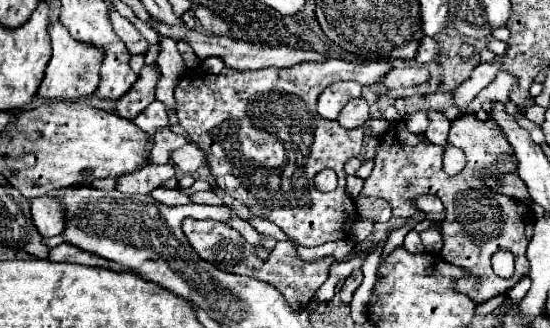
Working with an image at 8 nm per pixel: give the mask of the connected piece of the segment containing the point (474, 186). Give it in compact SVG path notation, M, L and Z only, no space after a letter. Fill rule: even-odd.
M462 114L452 120L448 144L460 148L466 154L466 166L460 174L448 176L442 170L442 158L446 148L438 148L430 144L424 134L412 134L404 128L402 122L390 126L390 130L380 138L380 148L374 156L374 170L366 178L366 184L360 196L380 196L392 206L393 216L412 217L417 209L412 198L418 194L436 194L446 208L446 218L440 224L440 234L444 240L442 258L456 266L464 266L474 276L480 276L482 282L474 288L472 280L458 278L454 288L458 292L466 292L474 302L486 302L496 296L506 294L522 276L528 272L526 246L532 236L534 216L528 204L522 204L516 198L504 196L494 188L486 186L486 178L498 180L502 174L516 174L518 160L514 160L514 152L510 152L510 144L506 144L506 136L502 136L502 128L494 124L492 118L480 120L476 114ZM498 250L510 250L516 260L514 276L504 280L492 272L490 258Z

